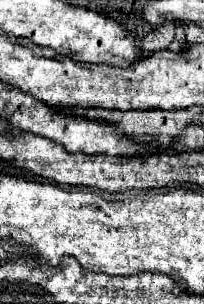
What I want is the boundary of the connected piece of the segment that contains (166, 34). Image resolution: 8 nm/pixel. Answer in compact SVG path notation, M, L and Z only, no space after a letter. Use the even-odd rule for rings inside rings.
M163 24L161 28L149 32L143 40L141 40L141 48L145 48L145 52L159 52L159 50L167 50L169 44L175 38L175 24Z

